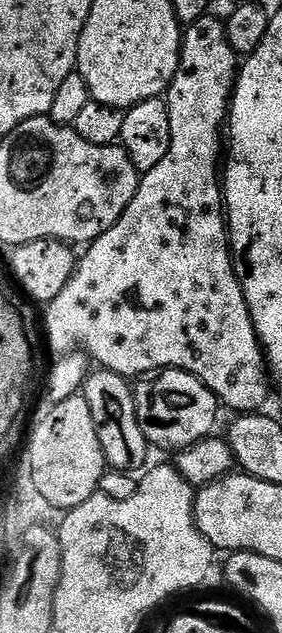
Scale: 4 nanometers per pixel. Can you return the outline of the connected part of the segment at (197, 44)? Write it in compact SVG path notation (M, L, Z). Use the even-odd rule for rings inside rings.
M202 16L184 27L181 35L181 59L177 70L163 95L167 116L171 124L169 147L161 160L150 170L140 175L135 196L116 224L103 232L93 242L88 243L85 255L76 259L73 274L66 280L65 287L44 307L45 334L49 337L49 346L54 355L64 356L73 351L84 352L103 370L110 370L126 380L136 379L142 374L151 374L155 370L182 370L195 376L217 397L222 407L230 406L233 412L257 412L265 402L265 386L261 383L263 362L259 357L259 343L249 320L249 309L241 297L241 286L233 271L233 263L227 245L227 219L223 213L223 190L219 185L219 155L223 150L223 123L229 112L229 99L233 83L239 69L238 55L227 44L225 27L220 21Z

